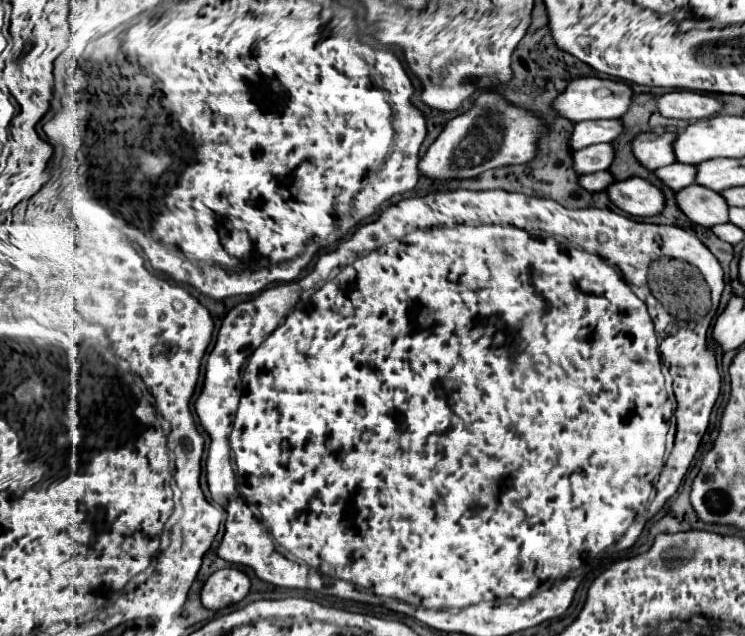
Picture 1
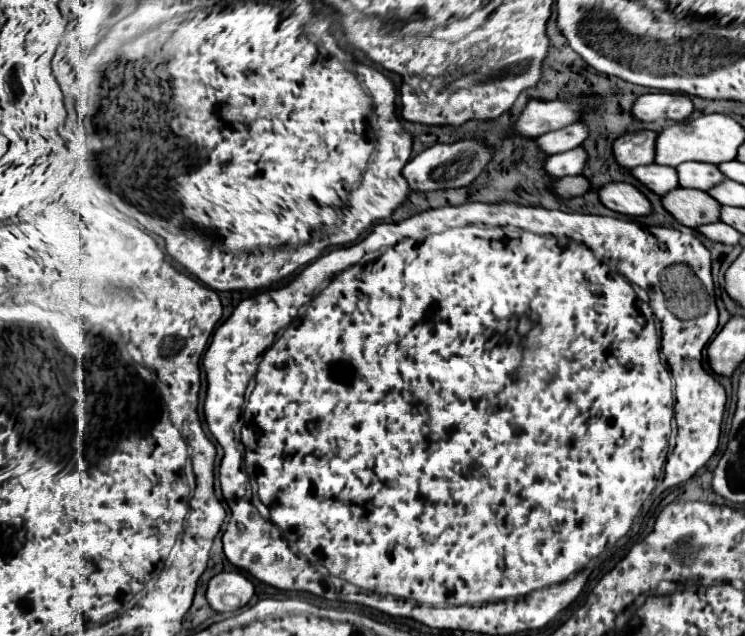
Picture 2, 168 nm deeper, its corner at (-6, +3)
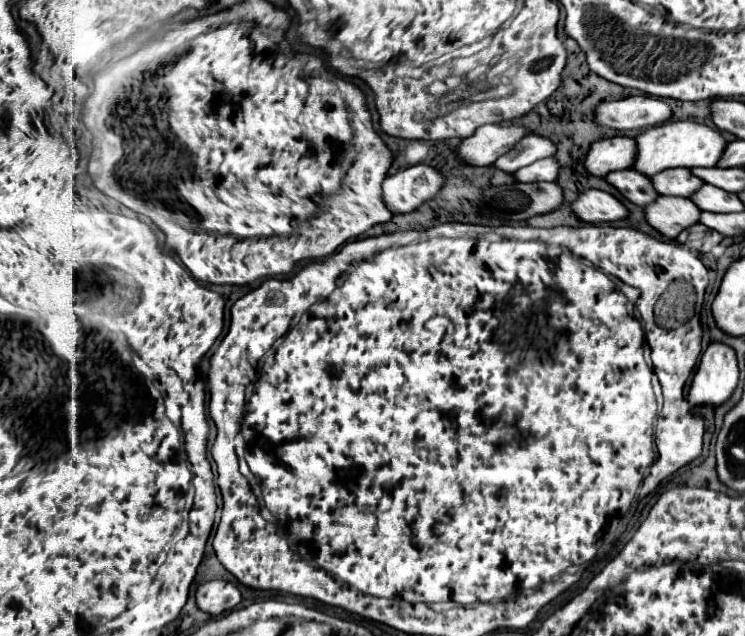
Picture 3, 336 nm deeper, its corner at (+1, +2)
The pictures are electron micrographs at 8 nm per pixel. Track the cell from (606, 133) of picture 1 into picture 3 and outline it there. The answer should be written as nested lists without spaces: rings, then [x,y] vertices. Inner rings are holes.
[[[531,133],[523,141],[519,141],[509,153],[499,157],[499,161],[493,163],[493,167],[503,169],[505,173],[515,173],[521,167],[531,165],[545,157],[553,157],[555,153],[557,153],[557,145],[549,137]]]

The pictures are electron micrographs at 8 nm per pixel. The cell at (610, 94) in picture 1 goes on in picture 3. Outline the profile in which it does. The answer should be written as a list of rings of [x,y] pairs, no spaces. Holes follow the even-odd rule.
[[[483,125],[459,145],[459,159],[469,165],[493,165],[529,131],[523,125]]]

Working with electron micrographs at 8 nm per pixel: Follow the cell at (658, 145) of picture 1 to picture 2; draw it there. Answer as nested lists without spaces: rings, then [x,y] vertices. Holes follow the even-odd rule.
[[[652,130],[626,132],[618,140],[614,140],[614,158],[618,160],[618,164],[622,164],[622,168],[652,164],[654,144],[656,144],[656,132]]]

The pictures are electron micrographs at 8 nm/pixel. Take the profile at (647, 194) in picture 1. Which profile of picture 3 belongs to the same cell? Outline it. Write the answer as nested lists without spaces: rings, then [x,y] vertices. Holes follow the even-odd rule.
[[[601,189],[583,191],[571,209],[575,209],[575,215],[587,223],[611,223],[629,215],[627,207],[617,197]]]

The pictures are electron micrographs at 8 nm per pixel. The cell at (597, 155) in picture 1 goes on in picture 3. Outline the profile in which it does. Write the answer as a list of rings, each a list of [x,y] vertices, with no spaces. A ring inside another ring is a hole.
[[[555,157],[535,161],[533,165],[527,165],[515,173],[515,179],[521,183],[533,183],[533,181],[557,181],[559,179],[559,161]]]

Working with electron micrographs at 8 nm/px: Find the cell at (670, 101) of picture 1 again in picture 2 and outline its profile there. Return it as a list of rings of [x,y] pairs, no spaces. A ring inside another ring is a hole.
[[[650,92],[642,94],[630,112],[640,122],[656,120],[684,120],[692,114],[694,106],[686,94],[668,94],[668,92]]]

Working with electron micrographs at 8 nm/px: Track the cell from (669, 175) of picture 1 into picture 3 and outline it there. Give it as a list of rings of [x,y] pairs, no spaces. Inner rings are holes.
[[[625,169],[625,171],[613,171],[607,175],[607,181],[617,187],[629,201],[635,205],[647,207],[651,201],[655,201],[659,195],[655,193],[651,177],[635,171],[635,169]]]

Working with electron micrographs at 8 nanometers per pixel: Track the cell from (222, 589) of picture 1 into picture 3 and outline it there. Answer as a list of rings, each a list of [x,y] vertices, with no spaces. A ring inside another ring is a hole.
[[[207,581],[197,589],[197,607],[209,615],[221,615],[235,609],[241,601],[241,591],[229,581]]]

